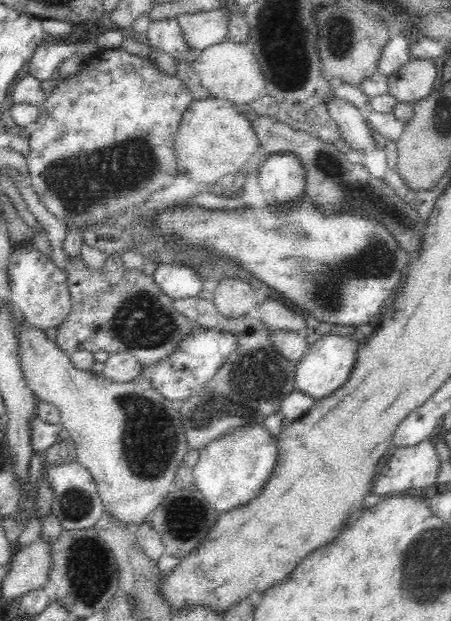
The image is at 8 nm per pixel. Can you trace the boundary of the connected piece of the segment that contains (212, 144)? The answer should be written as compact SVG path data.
M210 95L203 99L194 99L187 111L183 113L175 133L174 150L180 173L186 175L191 181L214 185L221 177L237 171L243 163L252 161L253 153L260 147L260 143L247 117L243 116L235 106L237 105L228 99Z

